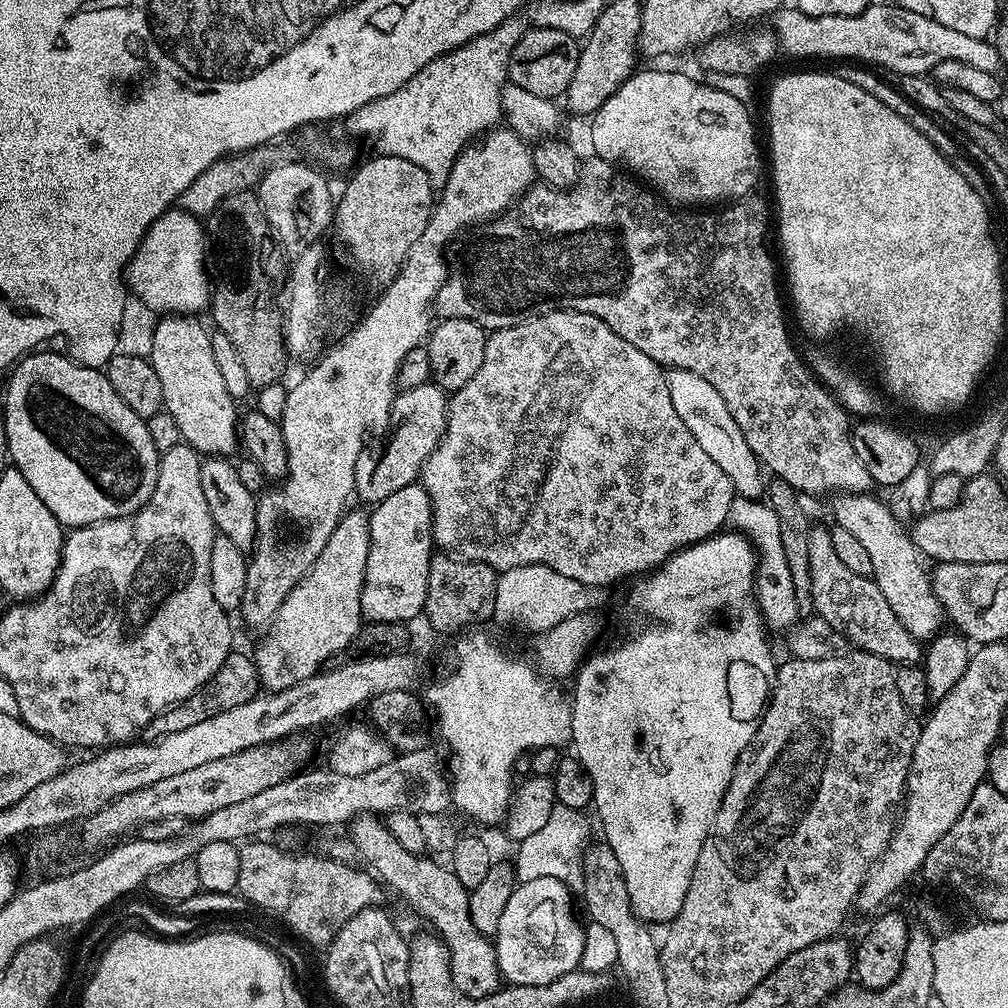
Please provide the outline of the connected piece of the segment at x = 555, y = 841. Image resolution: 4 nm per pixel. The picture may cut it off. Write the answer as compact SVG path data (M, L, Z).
M556 804L550 810L550 819L530 838L519 841L514 859L517 881L523 882L534 878L558 878L570 890L581 887L584 870L584 853L590 844L588 839L588 820L584 812L570 810L570 806Z

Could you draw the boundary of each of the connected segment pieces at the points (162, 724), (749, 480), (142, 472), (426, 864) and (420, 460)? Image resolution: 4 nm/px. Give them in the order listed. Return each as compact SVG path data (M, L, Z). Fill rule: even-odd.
M239 650L229 652L224 665L220 667L190 698L178 702L172 708L158 715L144 727L142 736L145 741L155 742L161 736L174 734L178 730L186 730L198 722L206 722L206 718L214 718L214 714L222 714L222 710L230 710L233 706L242 706L242 702L250 702L261 691L260 675L256 669L255 659Z
M668 368L666 372L666 386L670 390L670 402L674 402L674 410L678 410L678 418L694 434L698 446L702 446L703 452L711 458L730 478L732 491L740 498L756 498L764 488L764 480L760 477L762 465L760 459L750 450L750 442L742 434L738 422L730 410L726 410L726 402L722 402L722 394L706 382L706 378L698 378L690 370L681 368Z
M36 350L25 355L11 369L12 377L9 378L8 389L4 392L2 427L6 430L6 442L11 463L22 474L22 478L26 478L26 482L30 482L30 486L34 486L34 494L38 494L38 498L42 498L42 502L46 502L50 514L54 514L54 518L65 529L81 528L103 520L113 520L134 514L139 508L146 506L146 502L150 498L150 494L154 494L154 486L158 482L158 466L162 453L156 449L154 441L150 439L148 421L143 420L138 414L134 414L134 410L130 410L130 406L126 406L126 402L122 402L122 398L118 398L114 386L110 386L107 375L100 368L89 368L76 363L67 355L59 356L56 352L44 351Z
M359 815L351 821L351 828L350 839L359 857L364 858L363 863L389 889L392 887L394 891L401 892L405 902L413 908L411 911L421 921L424 919L429 924L427 927L444 941L449 950L450 974L457 993L461 997L469 996L469 1001L475 1002L500 989L502 977L495 943L489 937L483 936L474 926L470 918L469 889L464 888L451 867L444 865L443 868L442 865L427 860L427 855L404 849L399 845L398 838L390 834L387 823L379 815Z
M431 382L397 391L392 400L392 418L387 429L388 441L385 444L376 444L373 448L372 445L366 446L361 450L356 463L354 492L357 497L361 496L365 500L365 505L378 505L390 498L394 490L402 490L402 486L417 483L426 458L444 437L444 427L448 421L448 401L449 397L444 389Z

